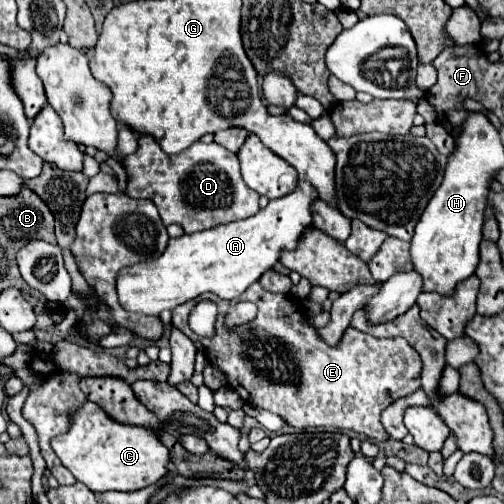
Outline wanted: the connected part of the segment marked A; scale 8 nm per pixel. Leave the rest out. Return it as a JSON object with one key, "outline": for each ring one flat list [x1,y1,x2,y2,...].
{"outline":[[298,181,292,193,272,199,266,209,260,209,248,219,170,239,166,253,154,263,138,263,122,271,124,277,118,277,120,305,126,311,158,315,202,293,214,293,226,301,240,297,248,285,258,281,262,273,280,261,282,251,294,251,302,233,314,227,312,203,316,199,318,191,308,181]]}

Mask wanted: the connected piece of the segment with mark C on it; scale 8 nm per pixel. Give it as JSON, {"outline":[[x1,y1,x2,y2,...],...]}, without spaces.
{"outline":[[92,401,82,405,82,409,74,415,68,433,54,437,52,449,72,475,94,493,144,489,162,479,170,465,170,451,154,433,142,427,110,421,110,417,106,417,106,413,102,413,102,409,98,409]]}

